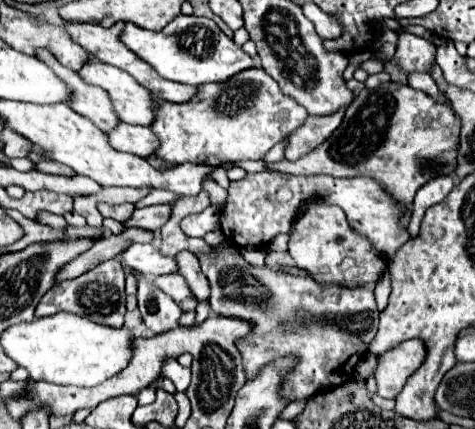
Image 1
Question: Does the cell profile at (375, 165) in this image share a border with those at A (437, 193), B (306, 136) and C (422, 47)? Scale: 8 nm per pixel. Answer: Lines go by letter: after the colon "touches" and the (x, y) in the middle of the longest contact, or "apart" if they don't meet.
A: touches (429, 181)
B: touches (321, 143)
C: touches (399, 82)

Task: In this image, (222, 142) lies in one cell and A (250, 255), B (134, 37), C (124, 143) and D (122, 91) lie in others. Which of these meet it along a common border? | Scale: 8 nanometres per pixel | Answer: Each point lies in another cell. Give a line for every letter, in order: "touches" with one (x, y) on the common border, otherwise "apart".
A: apart
B: touches (227, 79)
C: touches (157, 139)
D: touches (153, 112)

